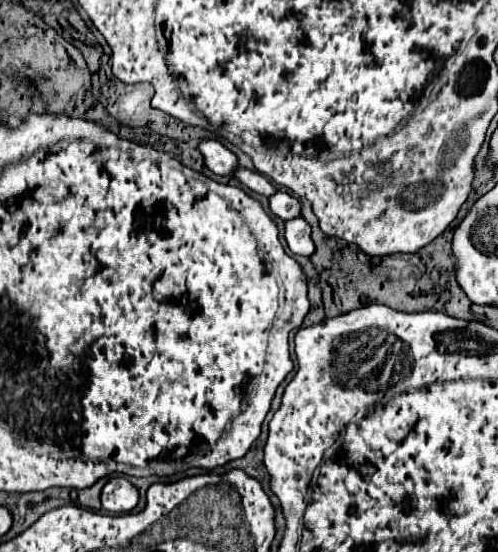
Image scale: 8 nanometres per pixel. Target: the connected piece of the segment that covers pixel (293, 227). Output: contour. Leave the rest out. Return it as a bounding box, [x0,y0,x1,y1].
[285,218,315,256]

